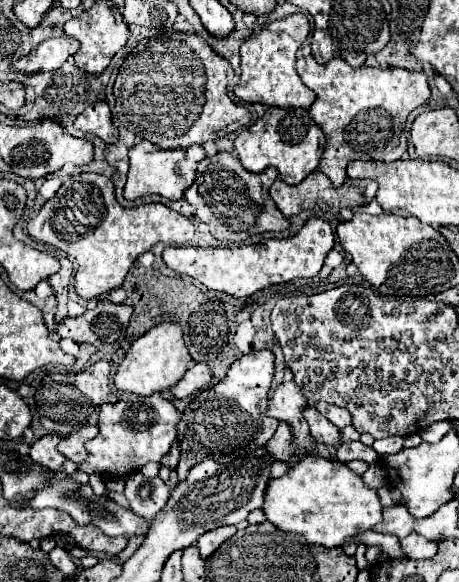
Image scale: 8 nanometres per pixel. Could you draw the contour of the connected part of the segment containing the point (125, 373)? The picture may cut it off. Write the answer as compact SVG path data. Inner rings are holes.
M158 323L148 333L144 333L140 339L132 343L132 347L126 353L126 359L120 363L114 385L118 391L130 391L138 395L152 395L156 391L164 391L174 387L188 367L192 365L190 351L184 343L184 333L178 323Z

